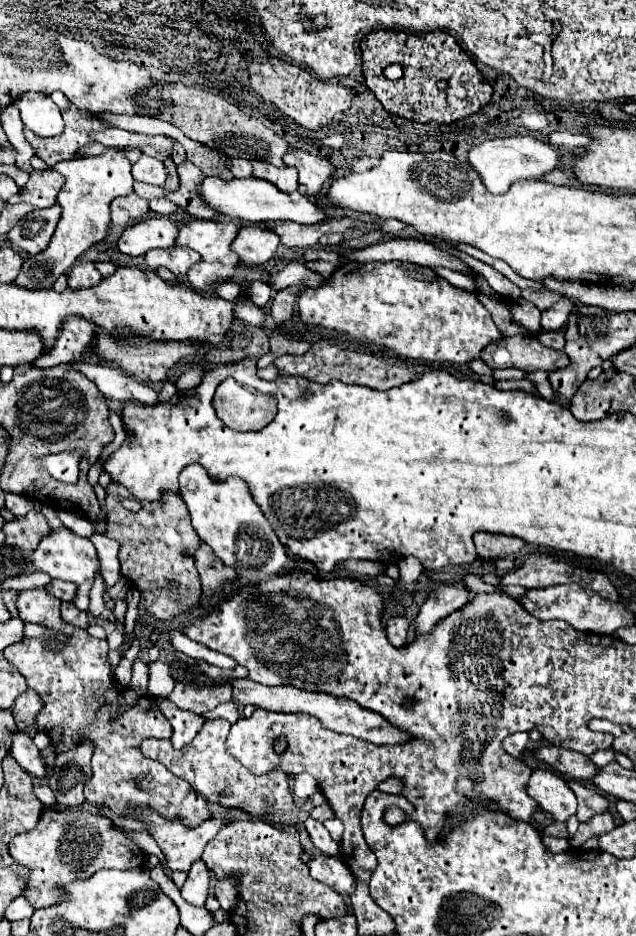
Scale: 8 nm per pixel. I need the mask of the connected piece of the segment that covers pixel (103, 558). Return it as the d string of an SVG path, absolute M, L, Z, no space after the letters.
M94 533L90 537L90 541L98 549L102 579L106 583L106 601L108 601L110 599L108 597L108 589L114 587L118 583L118 579L120 579L120 571L118 571L118 543L108 539L106 535L100 535L100 533Z

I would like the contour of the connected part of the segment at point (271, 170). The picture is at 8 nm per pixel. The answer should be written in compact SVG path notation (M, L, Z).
M252 161L252 167L254 167L252 171L254 177L274 183L284 193L292 193L298 189L298 169L296 167L288 167L288 165L272 167L266 161Z

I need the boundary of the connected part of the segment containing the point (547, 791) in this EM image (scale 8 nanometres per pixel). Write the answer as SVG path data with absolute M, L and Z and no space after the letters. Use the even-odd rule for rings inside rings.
M548 769L532 771L528 795L532 795L532 799L536 799L538 805L554 817L554 821L566 821L576 813L574 791L568 787L566 779Z

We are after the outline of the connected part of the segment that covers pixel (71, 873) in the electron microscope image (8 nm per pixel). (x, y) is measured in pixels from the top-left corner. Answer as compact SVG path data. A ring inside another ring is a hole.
M46 807L32 831L20 833L10 841L10 855L20 865L30 869L22 895L34 909L54 905L60 899L60 885L64 883L74 879L88 879L98 869L136 871L142 869L146 861L142 847L134 839L126 837L126 833L118 829L112 819L102 813L86 813L80 807L66 811Z

